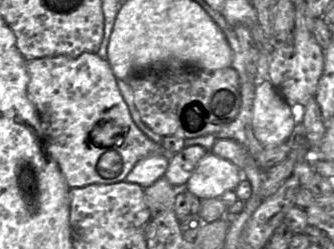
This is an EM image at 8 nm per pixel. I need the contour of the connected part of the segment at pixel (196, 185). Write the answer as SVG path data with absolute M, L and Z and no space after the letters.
M212 152L199 161L184 189L201 200L220 198L226 191L234 191L243 180L241 169Z

